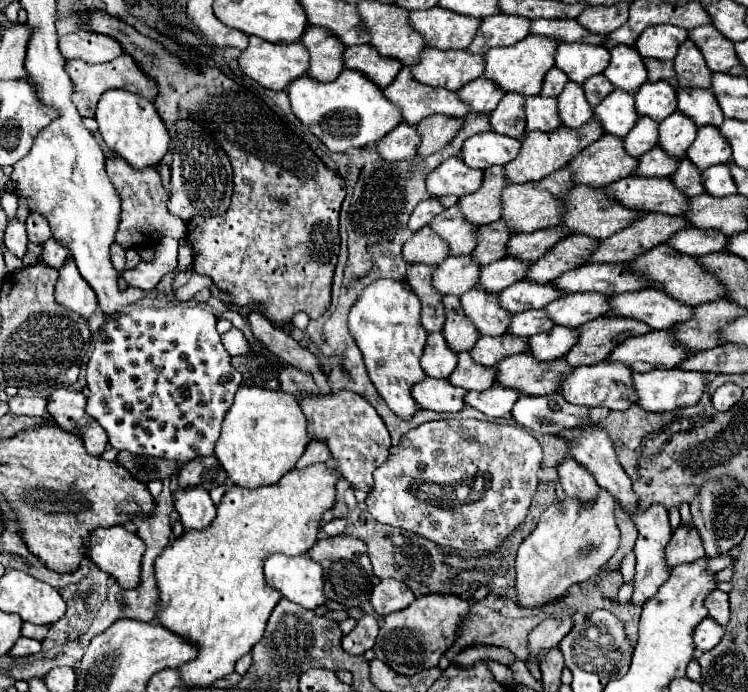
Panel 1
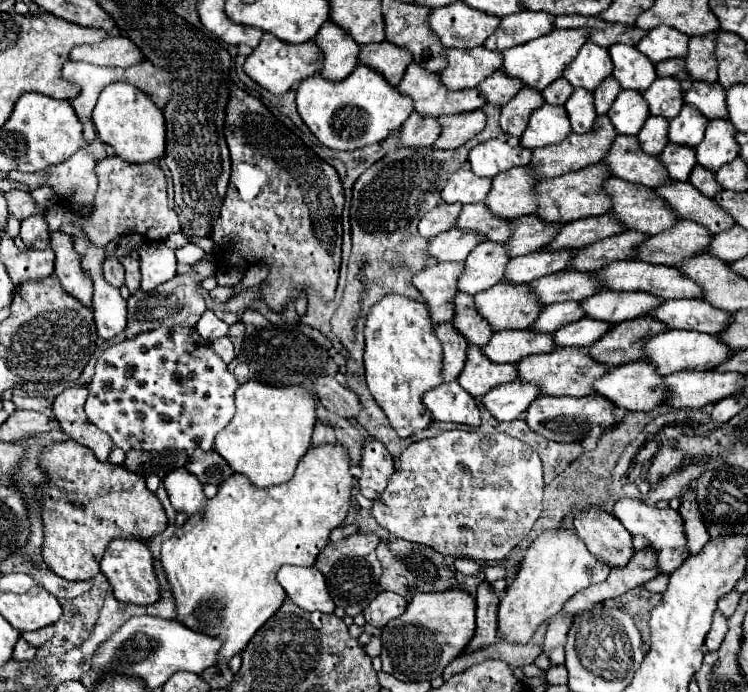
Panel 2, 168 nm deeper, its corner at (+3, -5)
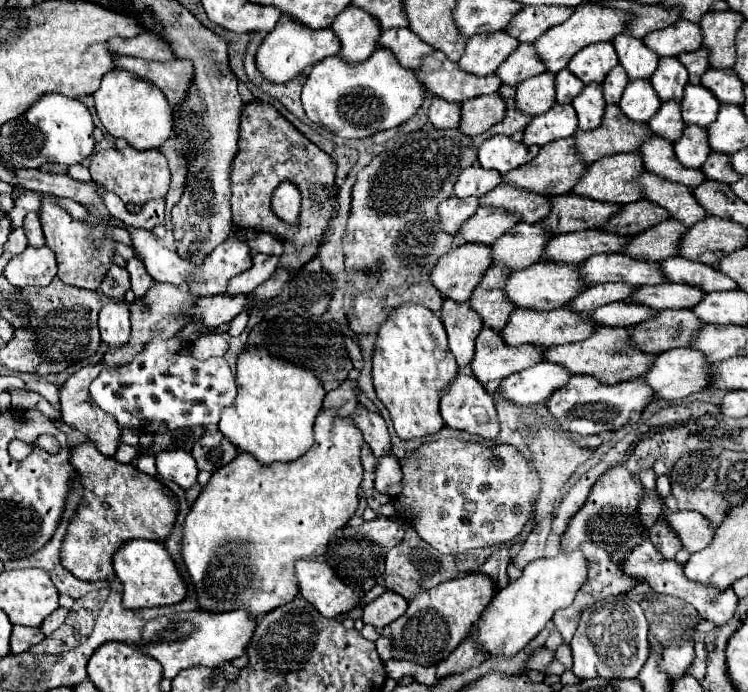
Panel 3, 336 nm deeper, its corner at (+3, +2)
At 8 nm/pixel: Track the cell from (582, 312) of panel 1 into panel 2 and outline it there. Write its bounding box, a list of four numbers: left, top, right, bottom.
[583,291,663,323]

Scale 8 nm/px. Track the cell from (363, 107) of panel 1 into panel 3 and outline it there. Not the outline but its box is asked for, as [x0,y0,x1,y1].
[301,50,425,138]

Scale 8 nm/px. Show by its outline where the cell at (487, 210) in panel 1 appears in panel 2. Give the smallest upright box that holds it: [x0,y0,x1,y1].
[485,167,537,217]

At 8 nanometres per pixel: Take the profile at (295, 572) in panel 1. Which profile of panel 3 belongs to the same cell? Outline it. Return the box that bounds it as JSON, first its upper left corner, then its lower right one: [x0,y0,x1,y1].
[295,560,361,618]

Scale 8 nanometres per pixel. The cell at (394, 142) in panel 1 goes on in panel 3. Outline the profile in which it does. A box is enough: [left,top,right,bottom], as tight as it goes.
[427,98,459,130]

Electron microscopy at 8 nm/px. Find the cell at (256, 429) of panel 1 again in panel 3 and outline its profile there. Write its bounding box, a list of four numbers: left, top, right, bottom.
[219,348,325,466]

